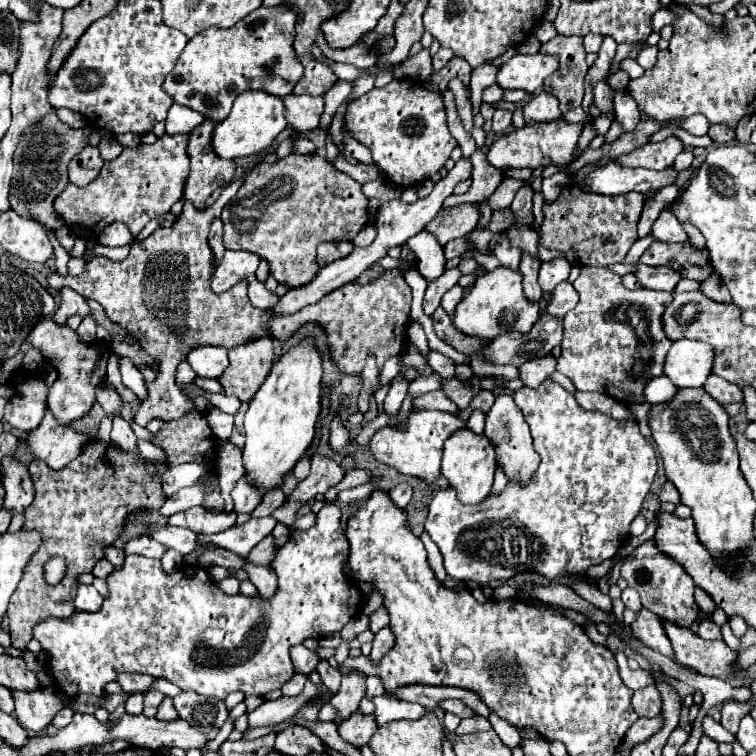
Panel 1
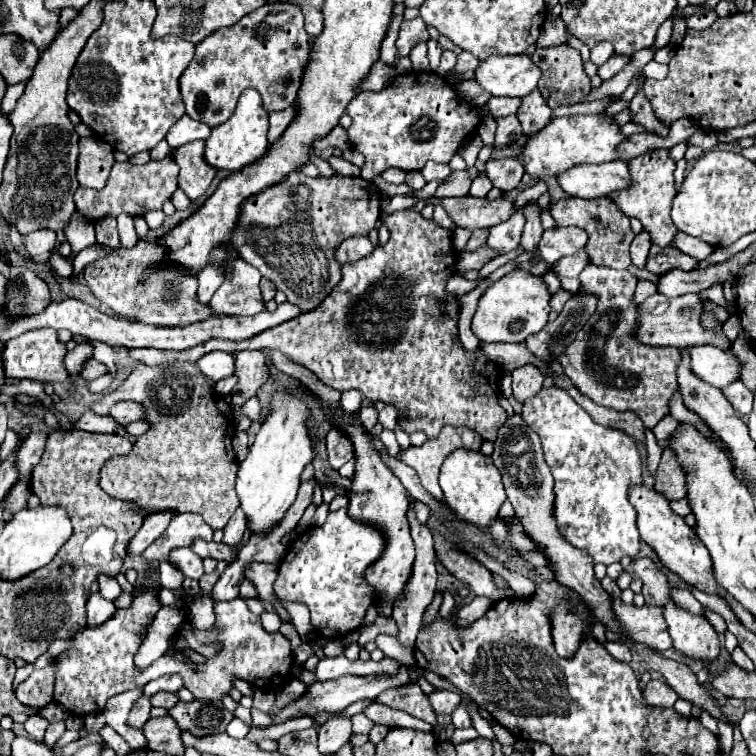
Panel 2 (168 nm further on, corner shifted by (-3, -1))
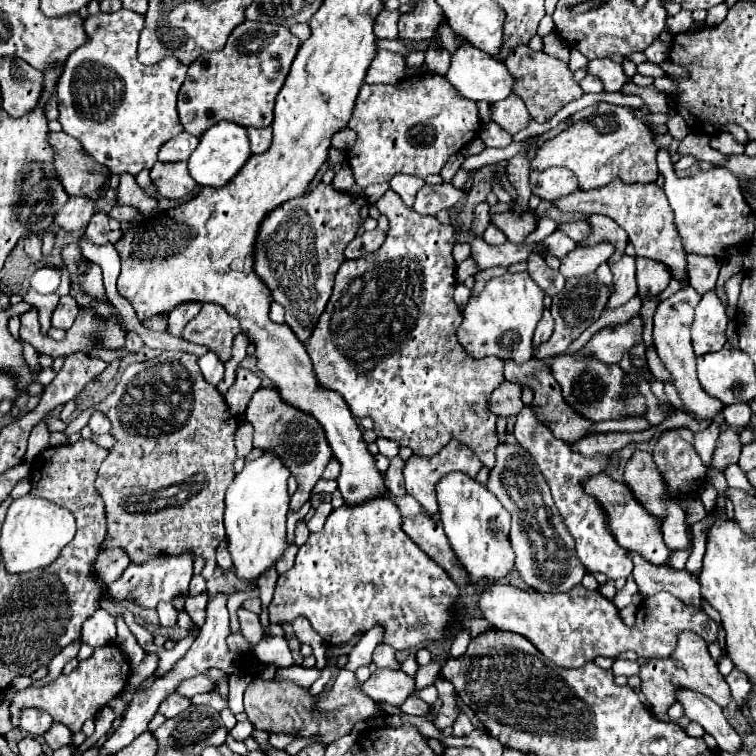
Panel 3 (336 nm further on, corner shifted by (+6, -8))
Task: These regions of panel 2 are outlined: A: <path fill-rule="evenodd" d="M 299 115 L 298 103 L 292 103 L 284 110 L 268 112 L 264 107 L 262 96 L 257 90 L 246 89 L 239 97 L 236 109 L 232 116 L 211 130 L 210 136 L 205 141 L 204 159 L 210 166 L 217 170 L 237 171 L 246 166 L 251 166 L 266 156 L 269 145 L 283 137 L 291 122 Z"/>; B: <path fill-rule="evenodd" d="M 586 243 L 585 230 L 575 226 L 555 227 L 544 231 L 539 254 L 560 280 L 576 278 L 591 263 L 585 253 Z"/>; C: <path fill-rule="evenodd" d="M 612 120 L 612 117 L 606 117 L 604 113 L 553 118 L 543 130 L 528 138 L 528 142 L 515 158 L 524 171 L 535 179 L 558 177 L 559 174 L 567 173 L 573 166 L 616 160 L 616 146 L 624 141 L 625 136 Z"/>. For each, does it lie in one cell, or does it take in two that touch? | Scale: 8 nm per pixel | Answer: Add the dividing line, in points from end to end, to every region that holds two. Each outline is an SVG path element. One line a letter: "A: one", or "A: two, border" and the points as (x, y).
A: two, border (269, 112), (267, 132), (267, 142), (269, 144)
B: two, border (584, 249), (579, 249), (573, 254), (560, 258), (551, 267)
C: one

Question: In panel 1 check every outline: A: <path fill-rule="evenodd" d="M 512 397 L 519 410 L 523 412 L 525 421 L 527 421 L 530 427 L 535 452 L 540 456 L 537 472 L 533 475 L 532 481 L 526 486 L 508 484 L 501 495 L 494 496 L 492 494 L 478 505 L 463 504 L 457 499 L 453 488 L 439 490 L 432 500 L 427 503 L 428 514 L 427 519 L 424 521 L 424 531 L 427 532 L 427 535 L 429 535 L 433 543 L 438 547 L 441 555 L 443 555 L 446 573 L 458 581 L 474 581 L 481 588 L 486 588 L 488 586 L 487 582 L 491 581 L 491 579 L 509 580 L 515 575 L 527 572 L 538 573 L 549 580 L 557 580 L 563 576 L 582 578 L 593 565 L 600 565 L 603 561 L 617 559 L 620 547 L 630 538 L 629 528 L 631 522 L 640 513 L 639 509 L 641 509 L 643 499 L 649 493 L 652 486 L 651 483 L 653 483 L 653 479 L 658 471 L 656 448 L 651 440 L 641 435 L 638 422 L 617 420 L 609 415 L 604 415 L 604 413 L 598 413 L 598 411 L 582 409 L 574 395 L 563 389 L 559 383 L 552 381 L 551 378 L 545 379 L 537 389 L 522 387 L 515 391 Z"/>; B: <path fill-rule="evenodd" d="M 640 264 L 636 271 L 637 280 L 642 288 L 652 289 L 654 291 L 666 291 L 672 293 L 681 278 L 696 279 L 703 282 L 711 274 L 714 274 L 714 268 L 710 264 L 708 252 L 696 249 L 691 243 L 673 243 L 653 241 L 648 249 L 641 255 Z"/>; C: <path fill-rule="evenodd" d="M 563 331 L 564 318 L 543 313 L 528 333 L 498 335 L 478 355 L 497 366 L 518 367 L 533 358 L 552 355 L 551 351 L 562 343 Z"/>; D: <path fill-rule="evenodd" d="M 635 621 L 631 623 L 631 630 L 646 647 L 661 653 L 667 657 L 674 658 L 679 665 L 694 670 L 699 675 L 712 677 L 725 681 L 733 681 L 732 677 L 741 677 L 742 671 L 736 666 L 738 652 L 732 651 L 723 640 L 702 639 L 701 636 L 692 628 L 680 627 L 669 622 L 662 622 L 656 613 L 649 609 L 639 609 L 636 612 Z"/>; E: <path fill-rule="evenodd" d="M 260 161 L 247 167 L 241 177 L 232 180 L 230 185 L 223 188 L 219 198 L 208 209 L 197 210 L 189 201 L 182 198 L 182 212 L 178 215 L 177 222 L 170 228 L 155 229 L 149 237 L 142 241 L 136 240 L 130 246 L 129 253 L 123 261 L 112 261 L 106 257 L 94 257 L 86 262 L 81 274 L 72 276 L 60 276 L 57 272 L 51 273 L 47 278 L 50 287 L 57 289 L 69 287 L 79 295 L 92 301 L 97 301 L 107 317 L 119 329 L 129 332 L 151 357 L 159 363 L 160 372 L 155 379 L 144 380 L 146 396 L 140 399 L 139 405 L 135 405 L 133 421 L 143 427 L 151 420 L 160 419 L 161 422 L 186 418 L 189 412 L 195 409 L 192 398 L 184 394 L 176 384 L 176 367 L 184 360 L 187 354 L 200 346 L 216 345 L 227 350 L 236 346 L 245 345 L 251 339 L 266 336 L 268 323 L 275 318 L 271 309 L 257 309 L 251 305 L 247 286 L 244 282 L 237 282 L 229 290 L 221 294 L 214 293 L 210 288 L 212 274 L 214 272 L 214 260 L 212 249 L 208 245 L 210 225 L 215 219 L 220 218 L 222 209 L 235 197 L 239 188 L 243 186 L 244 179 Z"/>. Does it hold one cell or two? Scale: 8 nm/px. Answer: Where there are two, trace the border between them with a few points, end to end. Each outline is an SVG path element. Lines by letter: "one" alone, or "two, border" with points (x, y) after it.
A: one
B: two, border (640, 264), (668, 265), (682, 277)
C: one
D: two, border (663, 622), (664, 631), (674, 657)
E: one

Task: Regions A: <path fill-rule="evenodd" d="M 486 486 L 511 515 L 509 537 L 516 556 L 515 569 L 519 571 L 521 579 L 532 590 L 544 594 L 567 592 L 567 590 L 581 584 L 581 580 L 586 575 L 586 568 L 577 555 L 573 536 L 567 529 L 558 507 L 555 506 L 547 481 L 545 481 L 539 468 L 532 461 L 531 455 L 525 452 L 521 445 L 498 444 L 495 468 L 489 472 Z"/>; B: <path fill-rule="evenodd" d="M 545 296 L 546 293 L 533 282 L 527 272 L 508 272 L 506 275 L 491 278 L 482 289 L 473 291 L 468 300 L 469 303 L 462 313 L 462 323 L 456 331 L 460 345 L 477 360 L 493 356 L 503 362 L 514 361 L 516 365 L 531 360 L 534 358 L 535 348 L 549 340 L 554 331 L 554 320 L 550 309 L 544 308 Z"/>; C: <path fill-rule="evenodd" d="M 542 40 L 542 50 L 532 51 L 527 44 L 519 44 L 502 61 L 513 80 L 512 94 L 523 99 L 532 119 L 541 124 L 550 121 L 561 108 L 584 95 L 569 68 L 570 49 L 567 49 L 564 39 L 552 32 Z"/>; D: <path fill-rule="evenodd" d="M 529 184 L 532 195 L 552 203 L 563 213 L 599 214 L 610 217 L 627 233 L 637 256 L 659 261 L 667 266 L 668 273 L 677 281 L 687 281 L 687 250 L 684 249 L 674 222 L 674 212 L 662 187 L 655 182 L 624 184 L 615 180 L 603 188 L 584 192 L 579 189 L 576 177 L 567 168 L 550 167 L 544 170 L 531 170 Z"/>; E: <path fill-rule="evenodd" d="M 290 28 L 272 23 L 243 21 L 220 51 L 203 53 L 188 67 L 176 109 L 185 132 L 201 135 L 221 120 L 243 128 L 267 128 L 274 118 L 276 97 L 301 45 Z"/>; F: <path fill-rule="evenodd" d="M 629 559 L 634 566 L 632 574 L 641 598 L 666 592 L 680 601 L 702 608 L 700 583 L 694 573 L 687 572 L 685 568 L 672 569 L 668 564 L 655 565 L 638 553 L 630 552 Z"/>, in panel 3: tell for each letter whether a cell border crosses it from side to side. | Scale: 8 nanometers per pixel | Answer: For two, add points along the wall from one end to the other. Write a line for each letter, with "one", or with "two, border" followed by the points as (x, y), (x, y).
A: one
B: two, border (544, 308), (534, 328), (531, 340), (534, 348)
C: two, border (542, 50), (555, 57), (567, 63)
D: two, border (579, 189), (557, 197), (551, 202)
E: one
F: one

